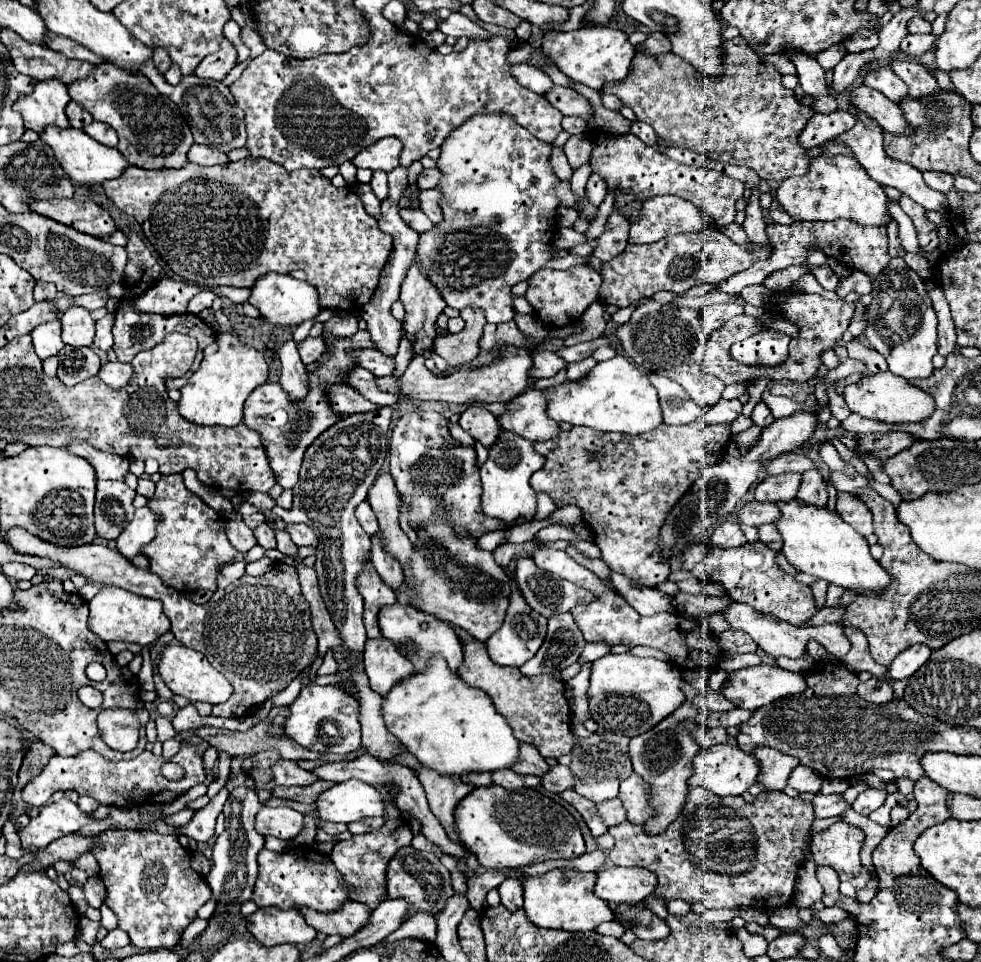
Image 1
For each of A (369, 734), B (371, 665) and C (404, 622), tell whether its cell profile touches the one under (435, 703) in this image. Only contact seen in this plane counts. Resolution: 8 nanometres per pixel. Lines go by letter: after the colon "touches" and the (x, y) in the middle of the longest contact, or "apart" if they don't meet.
A: touches (388, 729)
B: touches (399, 683)
C: touches (445, 662)

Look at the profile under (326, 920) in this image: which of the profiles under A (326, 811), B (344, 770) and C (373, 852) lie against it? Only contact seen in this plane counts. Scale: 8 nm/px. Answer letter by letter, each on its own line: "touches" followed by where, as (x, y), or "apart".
A: apart
B: apart
C: touches (363, 902)

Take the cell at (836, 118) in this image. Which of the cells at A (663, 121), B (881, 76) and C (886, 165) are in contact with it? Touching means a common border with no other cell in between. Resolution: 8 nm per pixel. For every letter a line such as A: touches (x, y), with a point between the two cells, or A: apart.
A: touches (802, 130)
B: apart
C: touches (846, 131)

